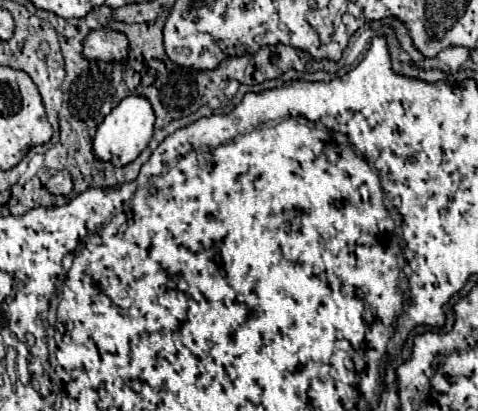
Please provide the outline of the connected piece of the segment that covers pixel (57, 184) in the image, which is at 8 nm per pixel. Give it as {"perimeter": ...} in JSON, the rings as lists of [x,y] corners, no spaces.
{"perimeter":[[[66,170],[52,174],[46,186],[48,186],[48,192],[54,194],[54,196],[68,196],[68,194],[72,192],[72,188],[74,188],[72,176],[70,176],[70,172],[66,172]]]}

